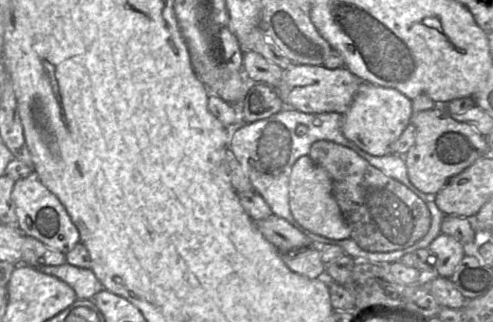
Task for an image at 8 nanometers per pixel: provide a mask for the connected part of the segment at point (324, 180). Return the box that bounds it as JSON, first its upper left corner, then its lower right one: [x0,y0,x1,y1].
[289,155,350,240]

